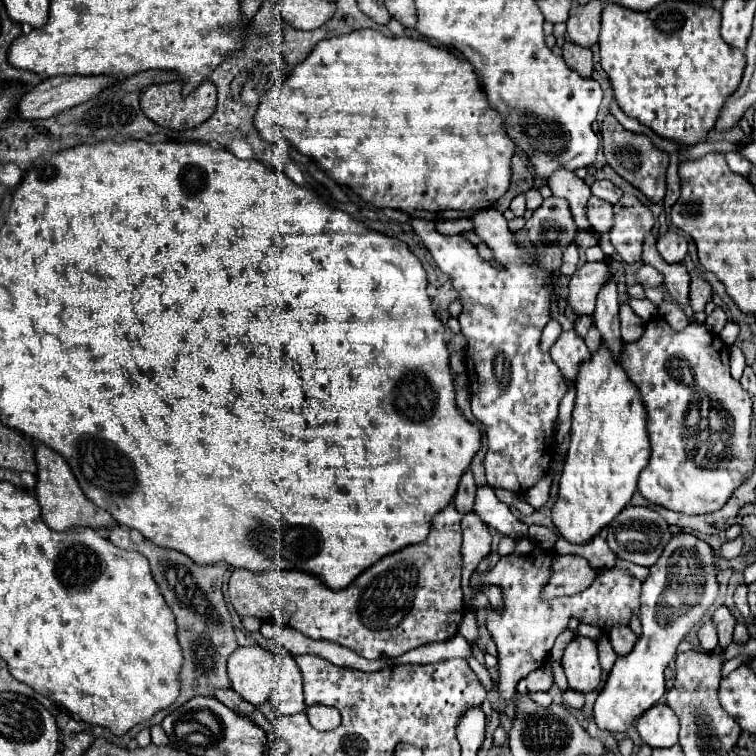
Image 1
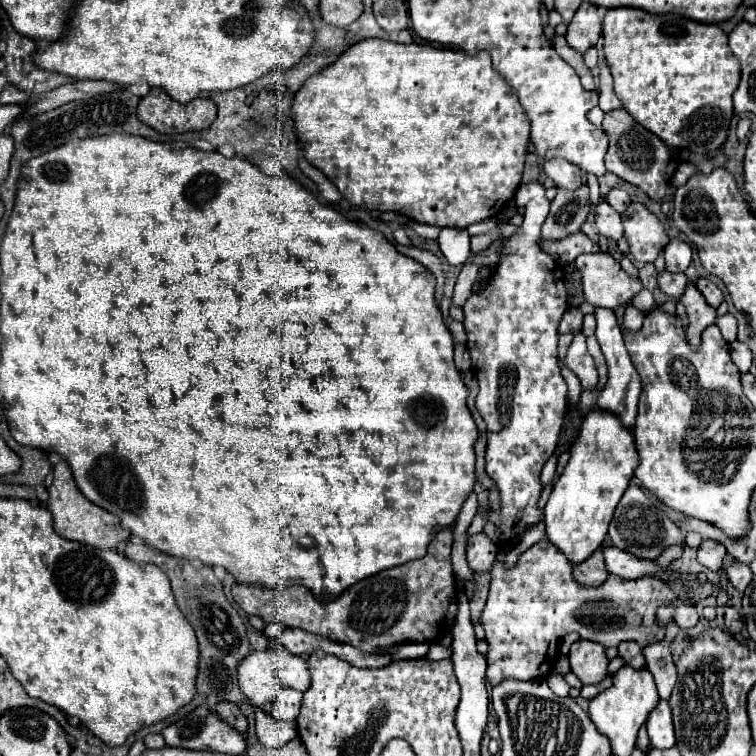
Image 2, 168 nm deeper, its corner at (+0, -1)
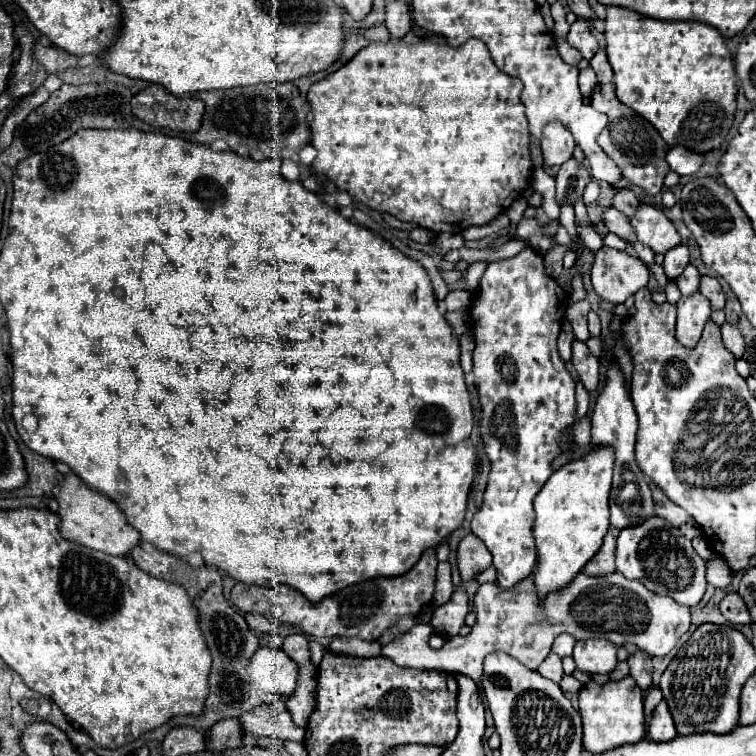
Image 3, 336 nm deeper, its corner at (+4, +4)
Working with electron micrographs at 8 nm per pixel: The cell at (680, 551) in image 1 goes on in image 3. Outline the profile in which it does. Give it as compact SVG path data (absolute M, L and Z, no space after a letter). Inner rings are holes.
M626 677L622 681L608 681L600 687L594 681L588 681L580 689L580 715L582 715L582 745L586 751L600 755L612 747L624 743L636 743L644 737L644 699L642 689L636 687L634 679Z

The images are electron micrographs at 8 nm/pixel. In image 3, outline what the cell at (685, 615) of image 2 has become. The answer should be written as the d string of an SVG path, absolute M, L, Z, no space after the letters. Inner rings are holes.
M580 573L572 585L550 595L544 605L538 603L532 575L508 591L498 589L494 583L484 583L474 597L474 613L476 623L468 637L446 639L440 649L432 649L428 641L435 633L434 628L430 623L418 623L400 639L382 645L382 655L400 667L458 671L480 683L484 655L492 651L504 651L528 669L538 669L538 665L548 657L554 639L560 633L570 633L576 639L602 637L618 647L624 643L636 643L648 655L662 657L670 653L690 627L688 607L678 605L672 597L652 593L642 583L630 581L620 573L604 577L588 577Z

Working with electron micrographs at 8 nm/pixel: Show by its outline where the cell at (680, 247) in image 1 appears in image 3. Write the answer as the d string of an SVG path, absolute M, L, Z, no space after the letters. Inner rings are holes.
M678 245L664 255L662 267L668 279L678 279L678 275L682 275L686 265L688 265L688 247L684 245Z

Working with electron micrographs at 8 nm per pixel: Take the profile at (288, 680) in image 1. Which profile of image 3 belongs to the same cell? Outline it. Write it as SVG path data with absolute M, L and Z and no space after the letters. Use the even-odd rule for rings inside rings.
M280 697L272 705L262 705L246 715L240 715L238 721L242 723L244 737L278 737L284 741L302 741L304 737L304 731L292 723L290 713L286 711L286 697Z

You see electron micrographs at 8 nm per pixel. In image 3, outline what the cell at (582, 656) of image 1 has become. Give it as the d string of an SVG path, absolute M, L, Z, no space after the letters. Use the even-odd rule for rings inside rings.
M586 639L574 647L574 661L580 671L612 673L618 665L618 647L608 639Z

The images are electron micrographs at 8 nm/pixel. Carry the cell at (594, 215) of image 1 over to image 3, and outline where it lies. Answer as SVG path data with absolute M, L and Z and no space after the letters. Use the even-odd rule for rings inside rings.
M614 207L604 209L604 223L606 223L610 233L622 237L626 243L634 243L636 241L634 229L630 227L630 219L626 215L622 215L618 209L614 209Z

